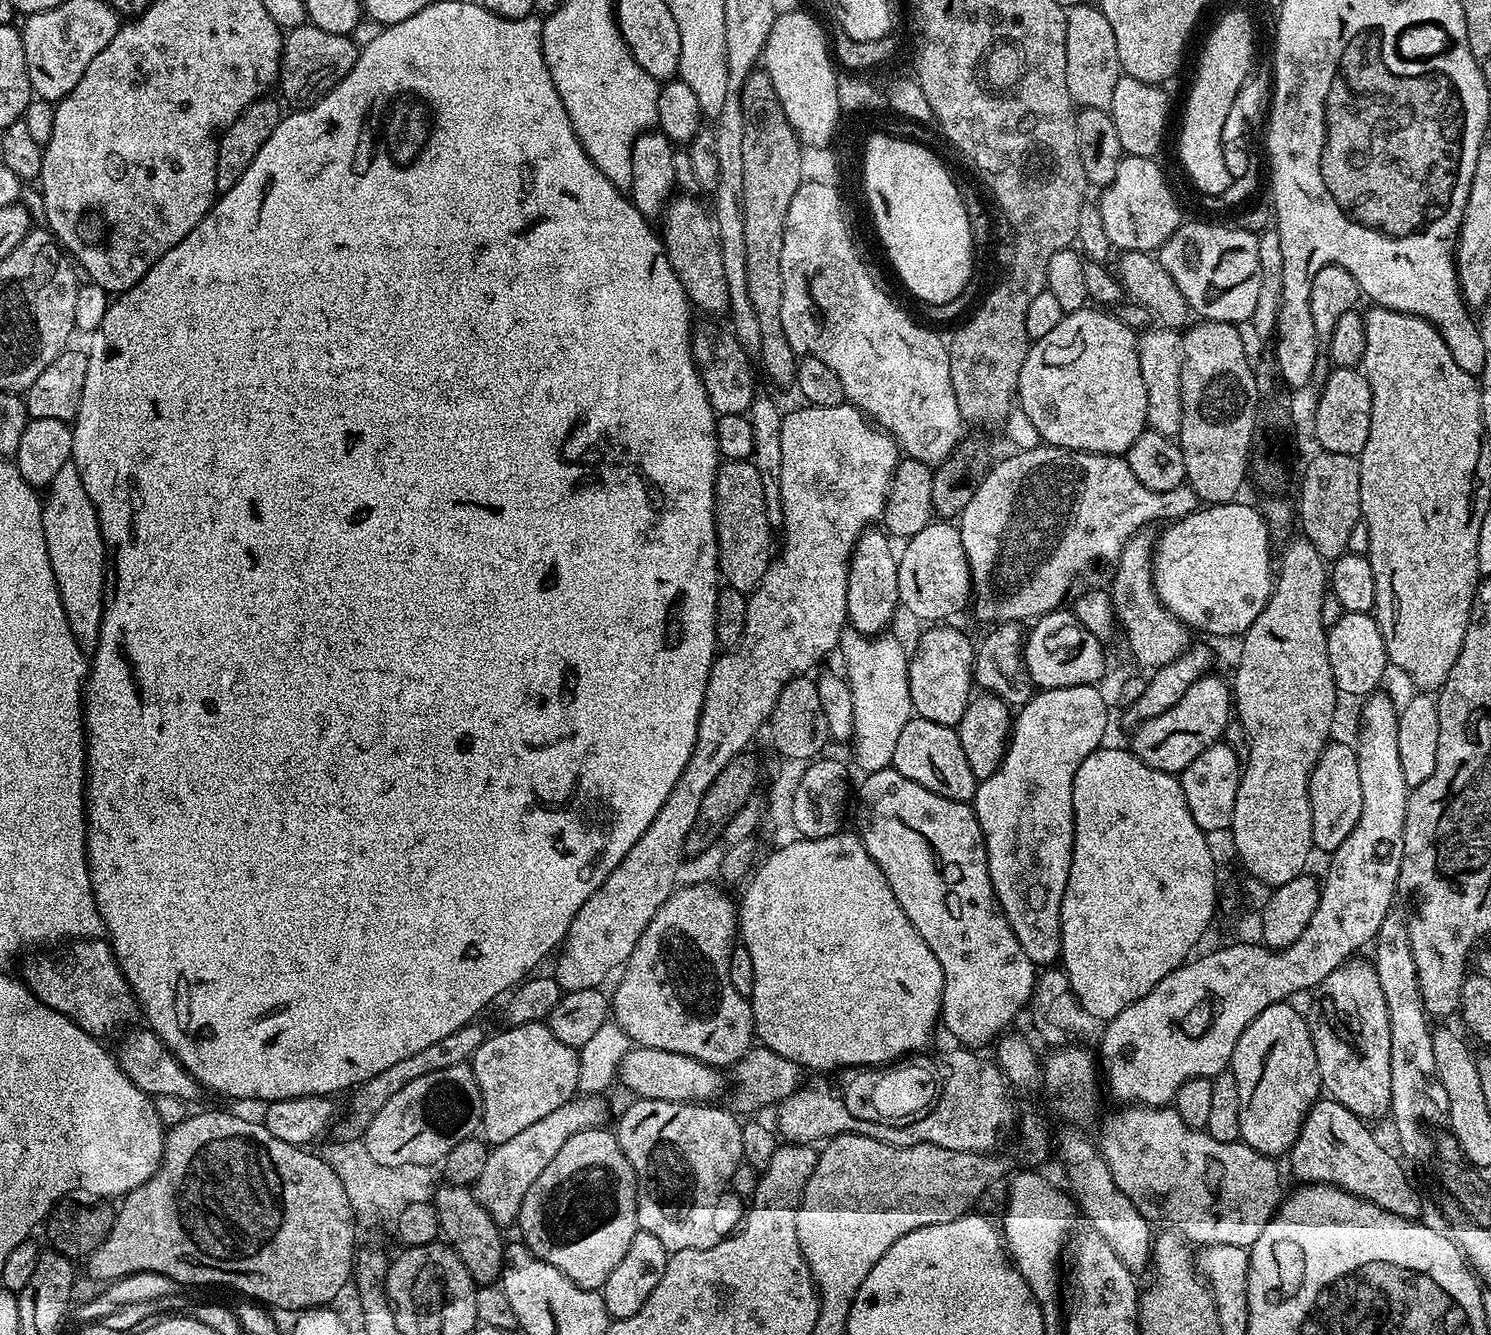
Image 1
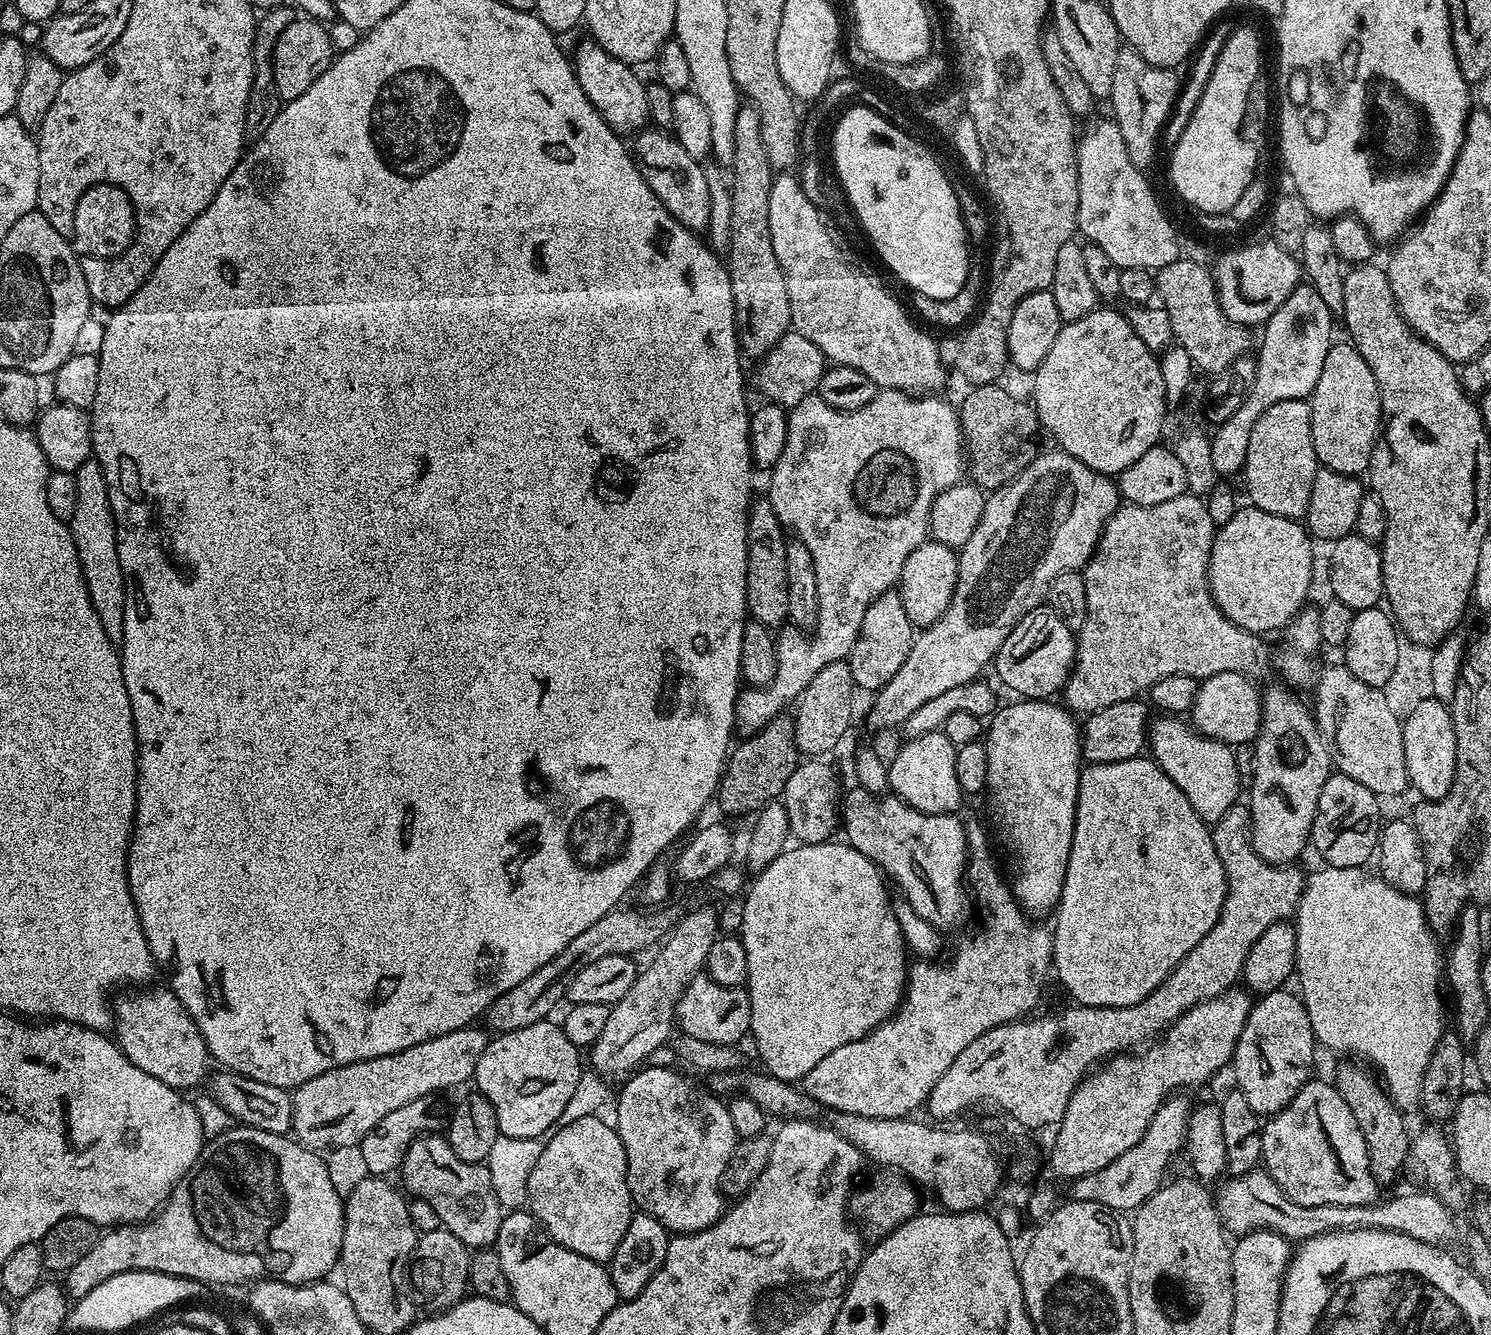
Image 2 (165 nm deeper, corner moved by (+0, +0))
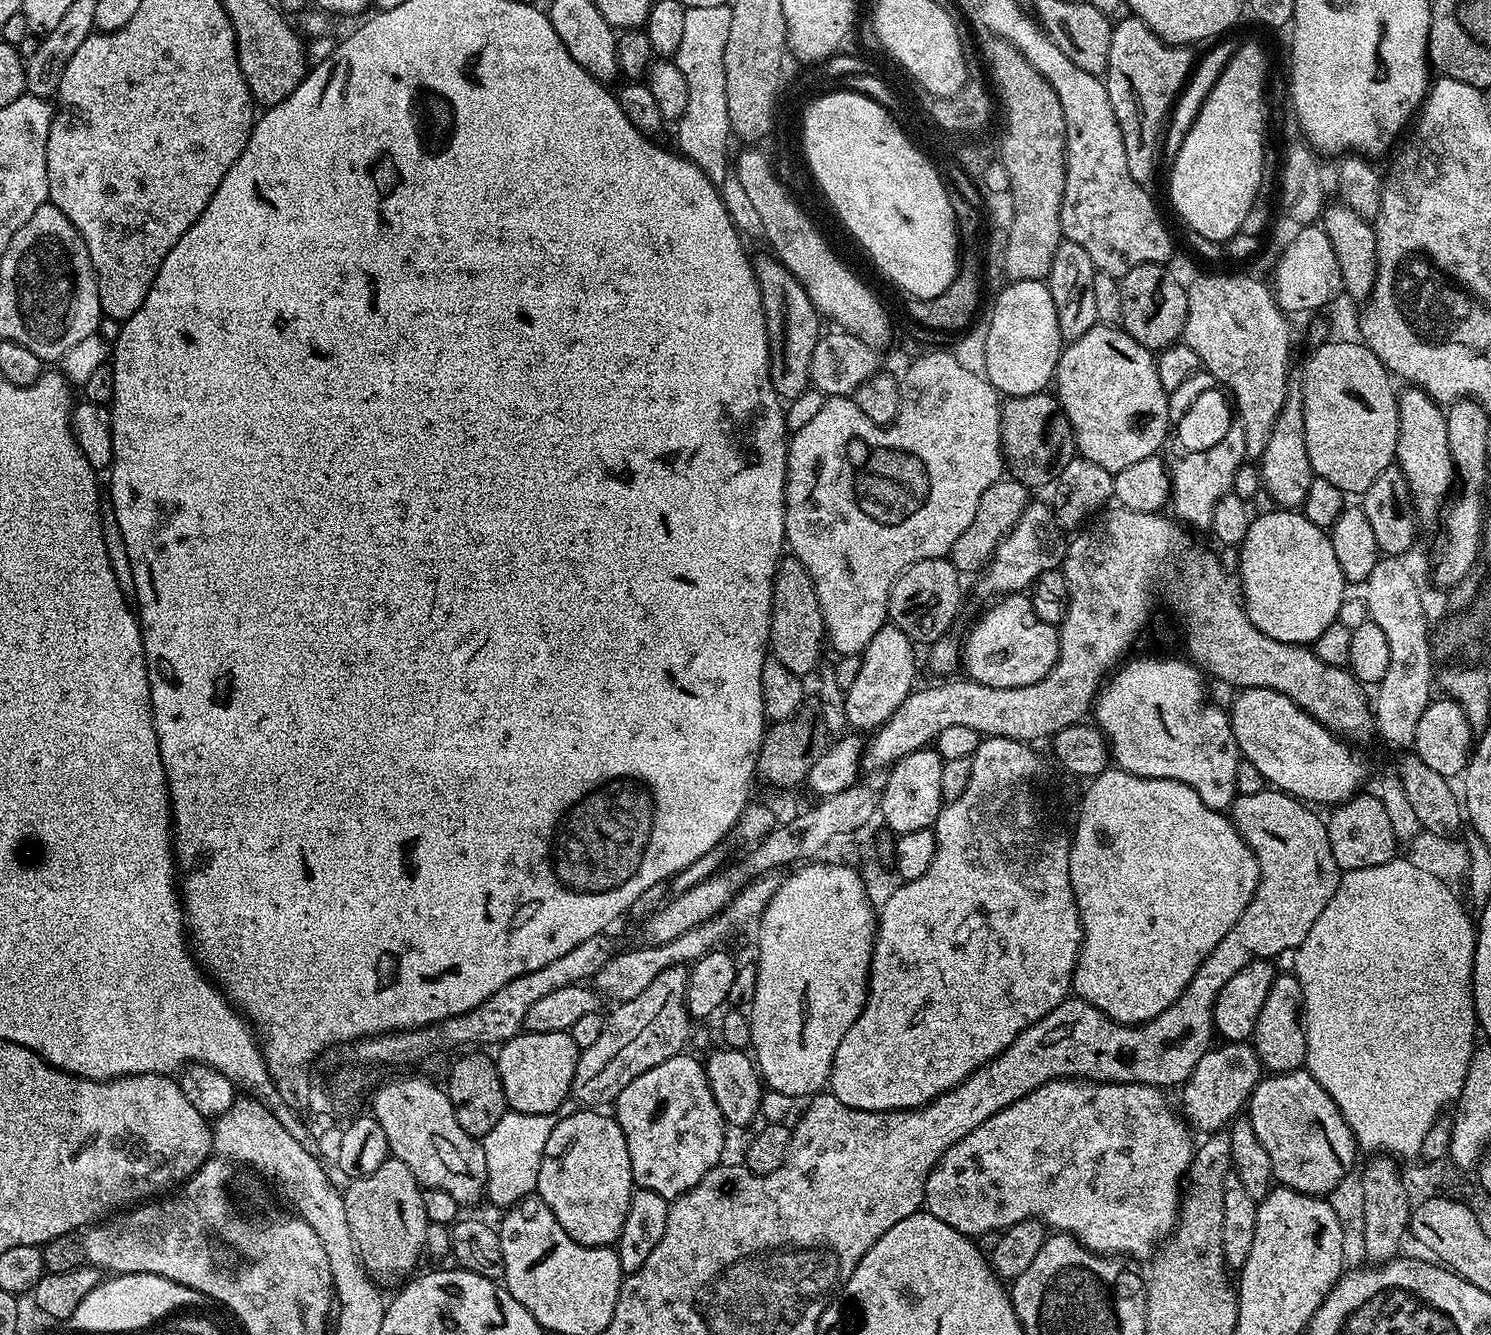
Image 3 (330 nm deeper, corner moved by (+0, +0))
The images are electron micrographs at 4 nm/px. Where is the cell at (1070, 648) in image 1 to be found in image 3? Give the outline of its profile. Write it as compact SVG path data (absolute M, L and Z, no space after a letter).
M1008 594L996 604L976 625L972 633L962 640L962 668L967 679L986 686L1017 688L1030 686L1056 665L1060 653L1060 633L1057 625L1042 622L1032 611L1032 602L1024 594Z

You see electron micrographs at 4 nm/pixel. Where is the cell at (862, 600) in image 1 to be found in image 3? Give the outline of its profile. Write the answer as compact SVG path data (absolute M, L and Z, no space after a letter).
M891 622L878 630L874 638L870 638L870 646L866 646L860 656L858 678L854 678L854 686L845 691L846 718L853 729L861 728L856 730L871 733L882 727L894 714L894 710L906 702L917 683L915 650L914 641Z

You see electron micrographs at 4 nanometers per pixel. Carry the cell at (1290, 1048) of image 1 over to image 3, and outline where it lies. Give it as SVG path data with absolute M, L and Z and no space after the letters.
M1295 974L1277 975L1275 982L1270 986L1270 994L1266 994L1266 1003L1256 1019L1256 1025L1250 1037L1250 1043L1257 1052L1257 1058L1269 1073L1279 1074L1281 1072L1295 1072L1304 1064L1306 1054L1306 1034L1304 1033L1304 1022L1302 1019L1302 1005L1304 995L1302 986Z

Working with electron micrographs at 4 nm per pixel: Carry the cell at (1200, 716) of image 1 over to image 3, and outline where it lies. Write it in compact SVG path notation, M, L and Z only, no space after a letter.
M1246 688L1237 691L1236 700L1230 707L1230 719L1241 757L1254 762L1254 767L1273 789L1295 796L1301 802L1328 804L1327 806L1342 804L1361 791L1360 783L1368 776L1367 762L1352 749L1355 747L1347 739L1341 738L1325 724L1315 720L1286 694L1269 688Z

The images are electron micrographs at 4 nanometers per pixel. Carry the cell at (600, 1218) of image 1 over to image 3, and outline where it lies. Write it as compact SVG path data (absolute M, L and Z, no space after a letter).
M579 1110L558 1122L546 1141L534 1191L554 1210L554 1218L562 1222L562 1230L574 1242L591 1248L615 1245L634 1191L630 1154L620 1123L600 1112L603 1111Z

